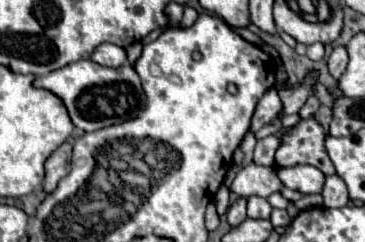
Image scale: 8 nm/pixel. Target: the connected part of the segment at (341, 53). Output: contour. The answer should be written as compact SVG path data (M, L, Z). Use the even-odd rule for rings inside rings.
M336 46L328 58L328 70L334 78L340 78L340 74L346 70L348 64L348 52L346 46Z

